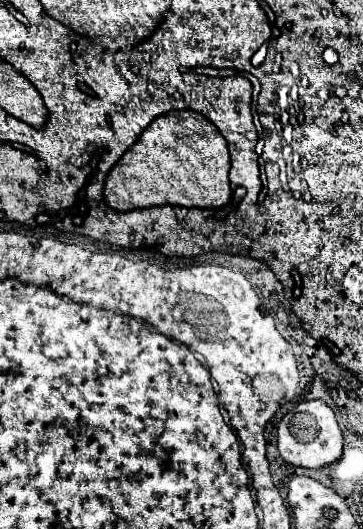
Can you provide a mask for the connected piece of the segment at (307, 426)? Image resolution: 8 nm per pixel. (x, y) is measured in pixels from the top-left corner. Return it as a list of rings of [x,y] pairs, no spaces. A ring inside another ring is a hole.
[[[323,400],[297,404],[285,414],[277,426],[277,448],[287,464],[301,468],[323,468],[335,462],[343,452],[343,434],[335,420],[335,412]]]

